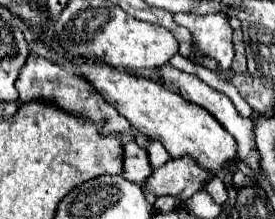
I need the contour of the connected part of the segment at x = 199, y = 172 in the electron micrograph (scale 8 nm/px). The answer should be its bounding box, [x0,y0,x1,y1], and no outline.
[143,157,209,201]

